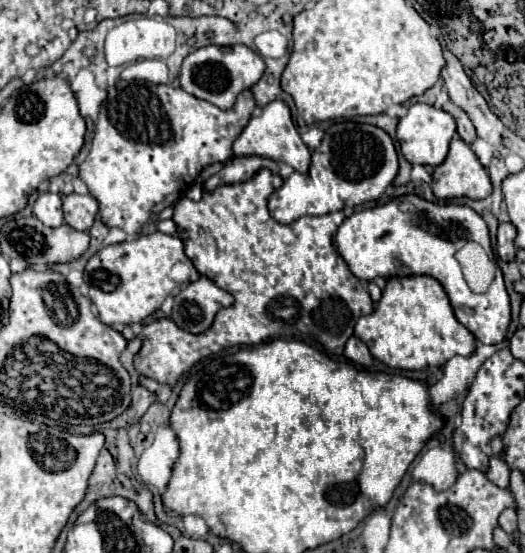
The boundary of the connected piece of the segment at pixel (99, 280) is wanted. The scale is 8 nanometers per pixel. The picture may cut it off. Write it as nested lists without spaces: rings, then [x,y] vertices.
[[[158,230],[152,234],[142,234],[132,242],[104,246],[100,252],[96,252],[84,268],[84,282],[88,284],[88,296],[96,304],[100,320],[108,326],[132,324],[142,322],[146,316],[158,310],[164,298],[176,286],[176,282],[168,278],[168,272],[176,262],[184,262],[190,266],[192,282],[200,278],[198,270],[184,254],[182,240]]]

